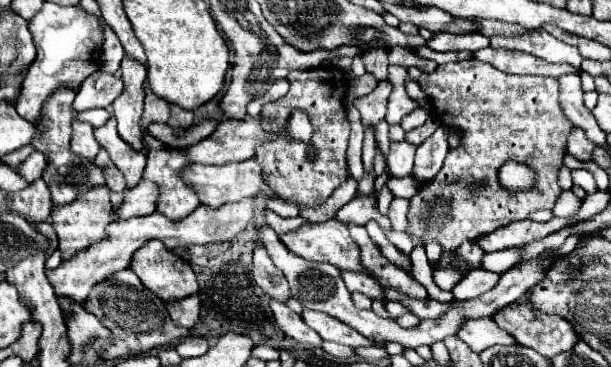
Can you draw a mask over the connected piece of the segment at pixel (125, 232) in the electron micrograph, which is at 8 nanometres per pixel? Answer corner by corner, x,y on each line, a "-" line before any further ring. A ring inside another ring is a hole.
248,197
236,203
226,203
218,209
210,209
208,205
198,205
188,217
180,221
170,221
166,215
160,211
154,211
148,217
142,219
128,219
128,221
118,221
110,223
110,239
104,243
94,243
90,251
82,251
82,255
76,255
72,261
62,261
54,271
48,273
48,279
56,291
56,295
66,295
76,301
84,301
92,287
106,277
130,269
134,253
148,241
158,239
164,243
166,249
176,249
176,247
192,247
192,245
210,245
210,243
220,243
220,241
230,241
234,239
240,231
246,229
254,215
254,199

